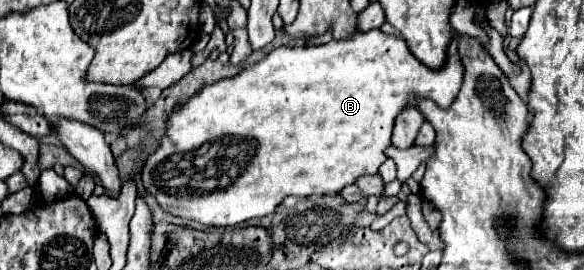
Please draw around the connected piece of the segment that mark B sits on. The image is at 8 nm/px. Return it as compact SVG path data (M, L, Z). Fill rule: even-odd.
M369 30L365 34L357 32L351 38L331 40L327 44L319 44L319 46L301 46L301 48L281 46L281 48L275 48L273 52L269 52L265 60L253 64L251 68L245 68L241 74L201 88L183 108L175 110L171 114L169 122L167 122L167 132L161 138L159 148L155 150L155 154L151 154L147 158L147 162L141 170L141 178L143 178L143 184L145 184L147 192L151 192L157 198L157 202L163 210L167 210L175 216L181 216L181 218L197 220L205 226L235 226L235 224L241 224L241 222L251 220L251 218L261 218L261 216L273 214L275 208L281 204L281 200L289 194L293 194L293 196L311 196L311 194L341 192L345 186L355 184L355 180L359 180L361 176L375 174L379 170L379 166L387 160L385 150L391 146L391 134L393 134L395 118L405 108L417 106L419 98L427 98L427 100L437 102L441 108L449 108L453 104L461 84L463 84L463 64L461 64L459 52L457 52L457 38L451 40L451 44L447 48L445 64L439 70L427 68L423 62L419 62L409 52L403 38L387 36L381 30Z

